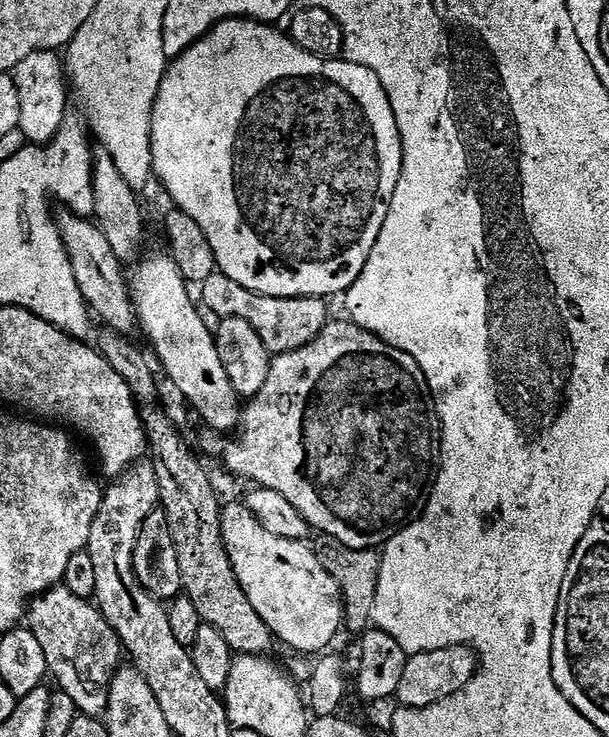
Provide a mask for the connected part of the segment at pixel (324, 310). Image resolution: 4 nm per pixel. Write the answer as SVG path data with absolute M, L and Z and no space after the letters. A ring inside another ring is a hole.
M223 272L216 273L202 285L204 292L203 307L216 315L216 318L242 318L246 322L250 322L250 326L254 326L254 330L260 338L262 338L269 353L279 354L281 352L293 352L302 346L306 346L310 342L314 342L314 338L318 338L318 334L330 322L328 316L327 299L318 296L295 296L294 298L274 298L273 296L263 296L254 290L248 290L246 286L238 286L238 282L234 282L234 278L225 276Z

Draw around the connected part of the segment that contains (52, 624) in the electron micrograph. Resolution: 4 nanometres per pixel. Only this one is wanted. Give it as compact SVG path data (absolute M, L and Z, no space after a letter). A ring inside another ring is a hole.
M57 586L30 604L30 616L36 621L30 631L42 642L51 679L56 679L59 691L65 692L83 715L99 717L102 712L102 688L111 685L114 673L121 665L122 641L95 603L87 604L76 592Z

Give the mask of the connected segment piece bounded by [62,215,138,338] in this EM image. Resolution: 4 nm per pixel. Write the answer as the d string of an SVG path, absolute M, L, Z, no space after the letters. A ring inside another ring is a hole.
M73 215L71 219L68 225L63 225L62 235L70 249L74 278L82 290L84 300L99 319L101 316L105 320L103 323L107 327L126 337L135 337L135 332L138 332L138 321L136 308L132 305L130 280L126 272L124 276L125 265L115 256L105 234L91 219L77 215Z

